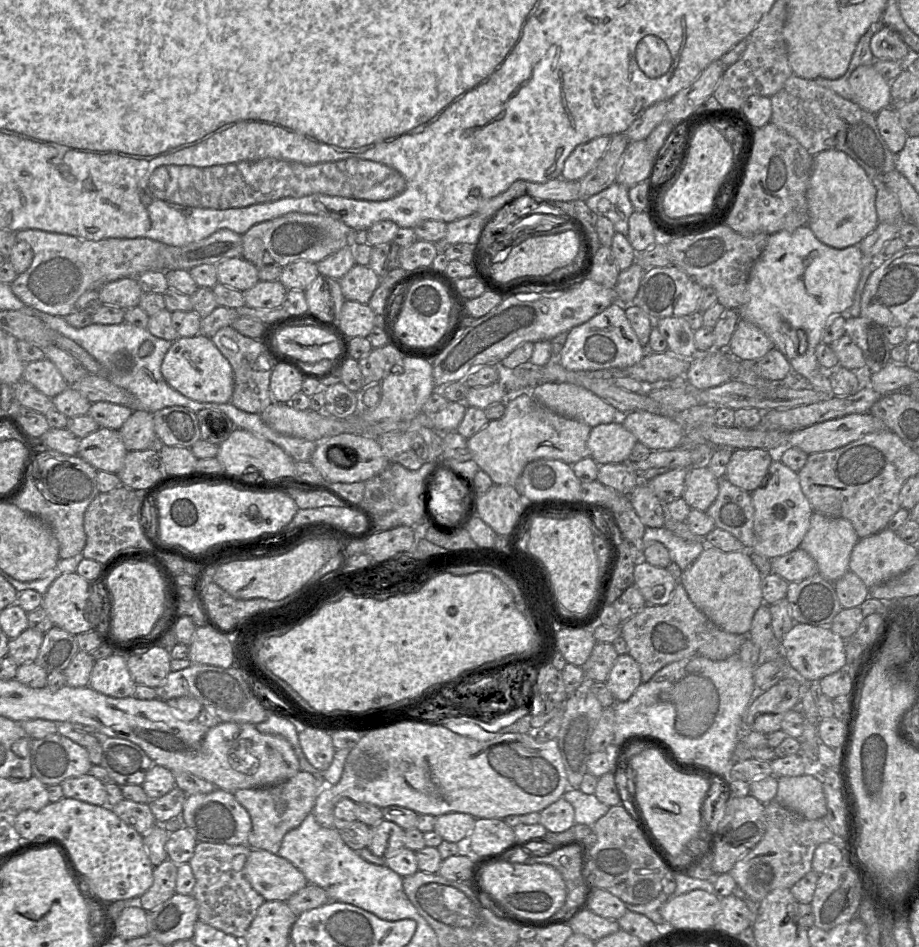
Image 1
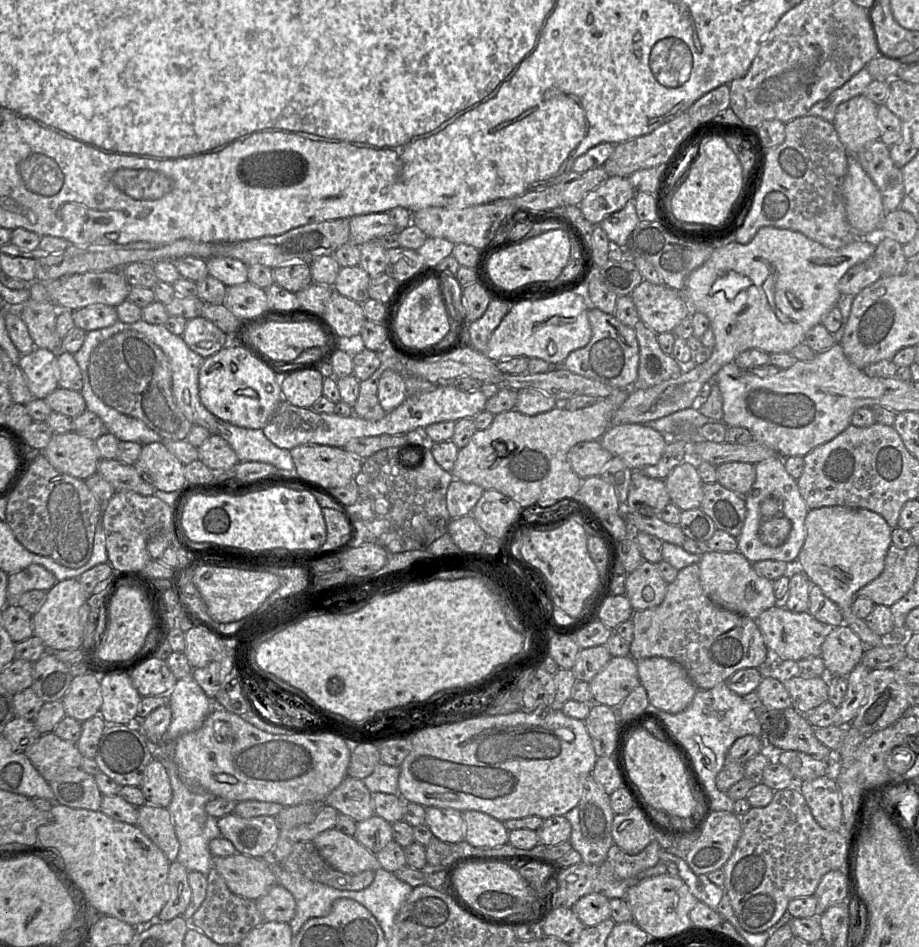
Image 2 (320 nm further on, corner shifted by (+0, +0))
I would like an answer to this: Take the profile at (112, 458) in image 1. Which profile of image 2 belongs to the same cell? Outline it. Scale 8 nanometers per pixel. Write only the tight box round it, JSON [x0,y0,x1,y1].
[42,431,101,480]

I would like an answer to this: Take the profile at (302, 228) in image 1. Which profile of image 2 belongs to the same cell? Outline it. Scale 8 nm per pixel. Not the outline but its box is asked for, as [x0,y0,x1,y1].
[348,212,397,245]

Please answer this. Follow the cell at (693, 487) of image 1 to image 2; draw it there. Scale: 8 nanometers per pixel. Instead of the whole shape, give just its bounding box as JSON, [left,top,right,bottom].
[664,460,703,511]

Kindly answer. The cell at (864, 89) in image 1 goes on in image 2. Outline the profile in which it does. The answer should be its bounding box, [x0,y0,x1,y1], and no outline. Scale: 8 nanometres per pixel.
[833,94,880,156]

